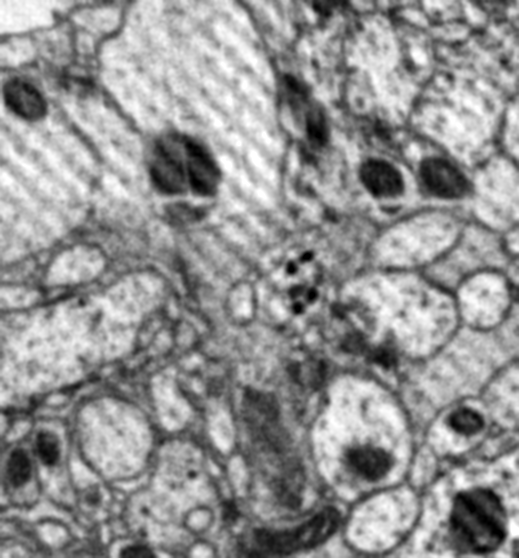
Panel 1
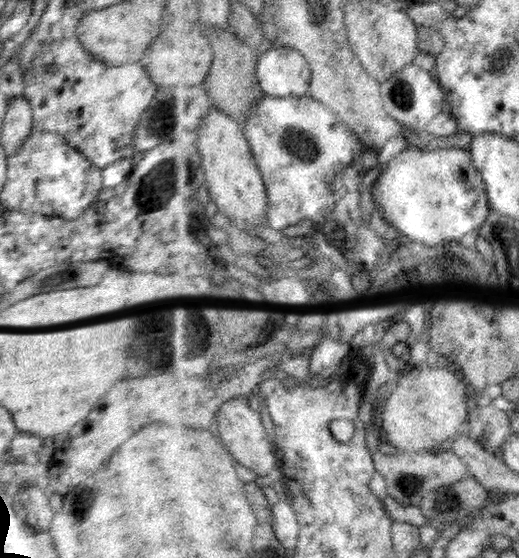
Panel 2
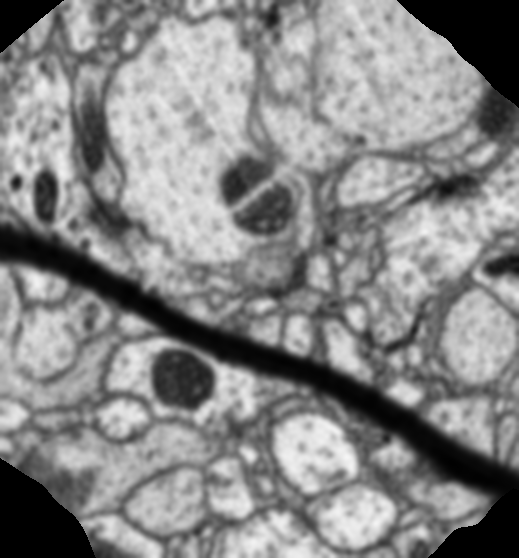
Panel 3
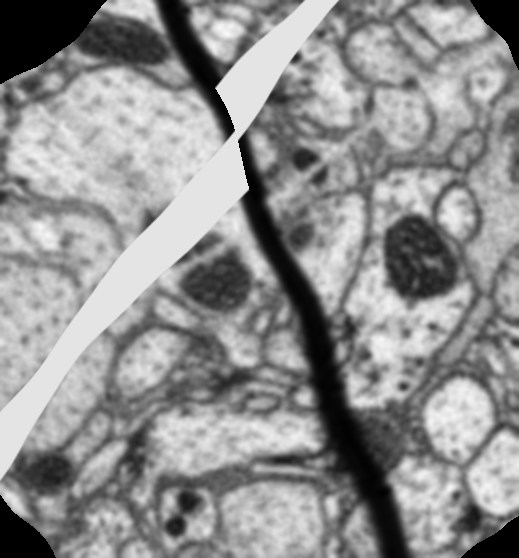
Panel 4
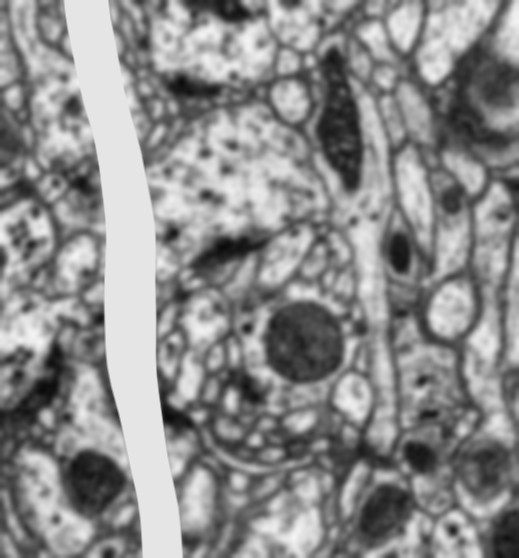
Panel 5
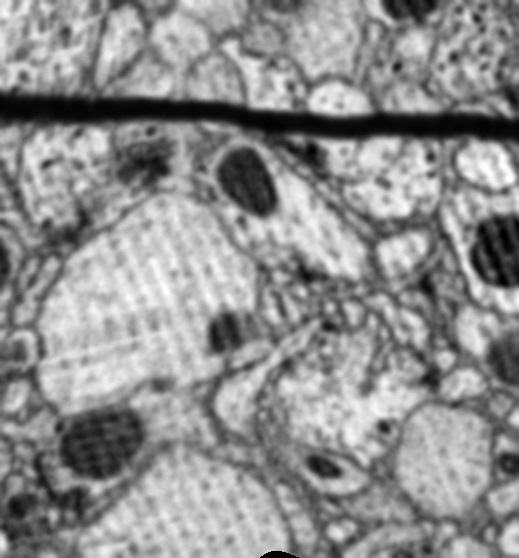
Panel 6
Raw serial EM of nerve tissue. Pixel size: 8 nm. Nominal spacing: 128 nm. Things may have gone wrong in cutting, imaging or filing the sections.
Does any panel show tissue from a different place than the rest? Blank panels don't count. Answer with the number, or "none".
5

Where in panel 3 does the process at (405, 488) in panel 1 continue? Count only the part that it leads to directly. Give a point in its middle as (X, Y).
(356, 516)

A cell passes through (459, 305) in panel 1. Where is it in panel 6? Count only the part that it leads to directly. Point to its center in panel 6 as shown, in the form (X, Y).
(337, 106)

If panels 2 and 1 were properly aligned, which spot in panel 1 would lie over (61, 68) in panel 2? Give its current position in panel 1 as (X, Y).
(489, 83)

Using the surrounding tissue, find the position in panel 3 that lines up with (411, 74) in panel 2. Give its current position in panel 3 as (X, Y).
(203, 502)

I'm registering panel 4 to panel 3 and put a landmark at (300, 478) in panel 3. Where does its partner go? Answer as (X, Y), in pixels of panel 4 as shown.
(485, 400)

